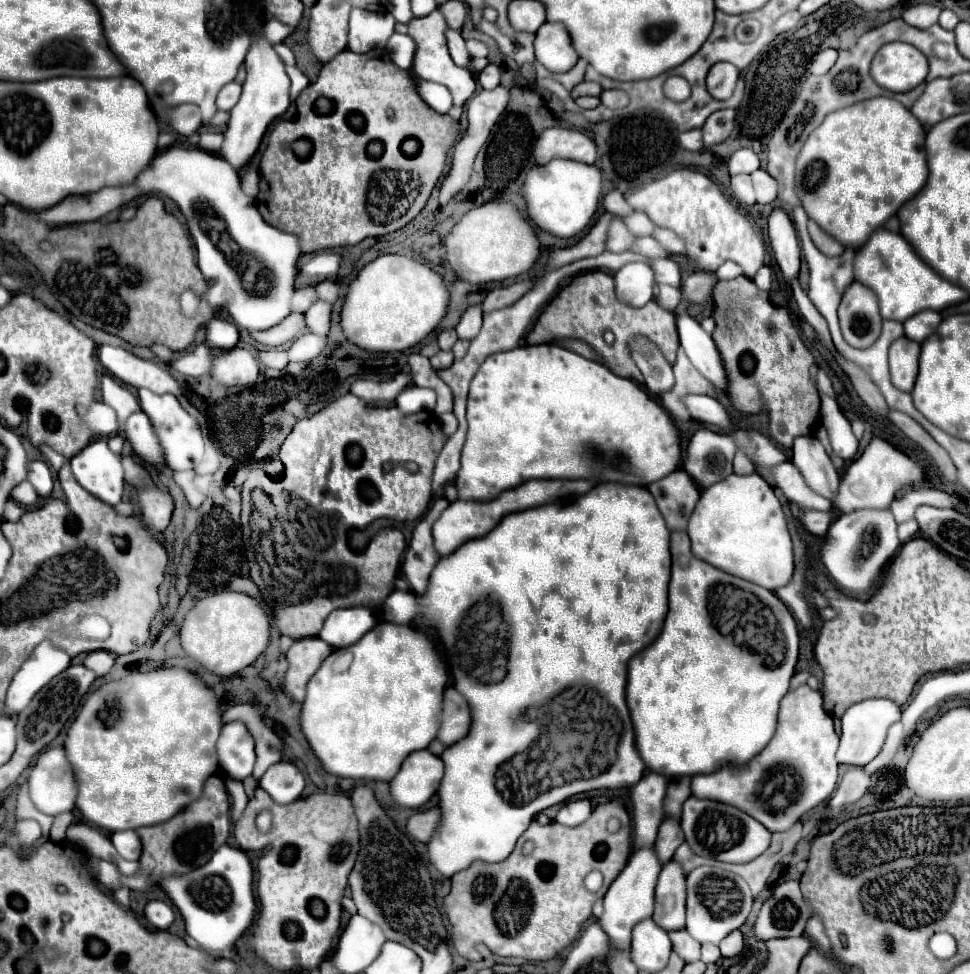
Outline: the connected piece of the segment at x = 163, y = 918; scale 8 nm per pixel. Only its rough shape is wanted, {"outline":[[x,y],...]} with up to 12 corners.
{"outline":[[152,900],[144,908],[148,923],[168,929],[174,910],[162,900]]}

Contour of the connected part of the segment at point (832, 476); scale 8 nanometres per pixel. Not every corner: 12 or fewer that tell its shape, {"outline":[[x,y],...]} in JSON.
{"outline":[[794,438],[790,462],[834,500],[840,474],[818,438]]}

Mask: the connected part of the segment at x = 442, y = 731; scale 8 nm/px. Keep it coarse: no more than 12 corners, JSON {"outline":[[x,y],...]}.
{"outline":[[450,686],[436,738],[450,746],[466,736],[470,712]]}

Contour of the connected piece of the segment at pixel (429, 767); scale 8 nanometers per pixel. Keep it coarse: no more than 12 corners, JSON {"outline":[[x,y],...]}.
{"outline":[[412,752],[390,780],[404,808],[426,804],[442,780],[442,760]]}

